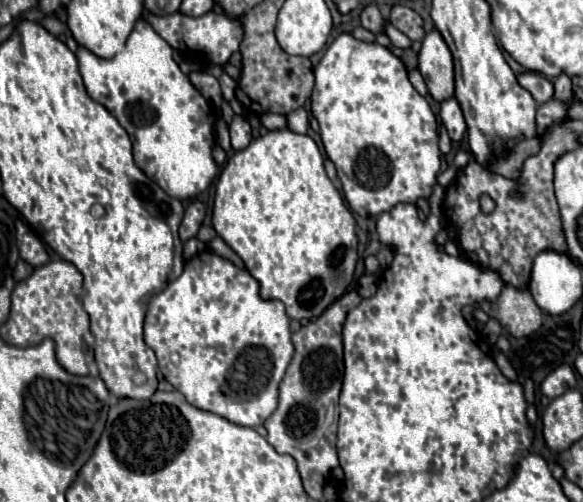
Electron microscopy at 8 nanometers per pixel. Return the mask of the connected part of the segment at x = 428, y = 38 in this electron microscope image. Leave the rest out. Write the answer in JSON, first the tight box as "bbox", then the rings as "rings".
{"bbox":[419,31,455,103],"rings":[[[439,31],[425,35],[423,47],[419,51],[419,71],[435,101],[441,103],[441,99],[449,99],[449,95],[455,95],[453,57]]]}

